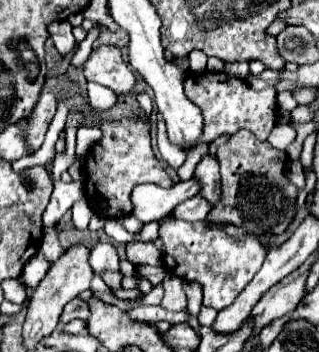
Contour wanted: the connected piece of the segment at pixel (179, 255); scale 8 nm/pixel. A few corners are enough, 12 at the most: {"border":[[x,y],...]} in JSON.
{"border":[[165,220],[163,264],[223,310],[265,260],[257,236]]}

